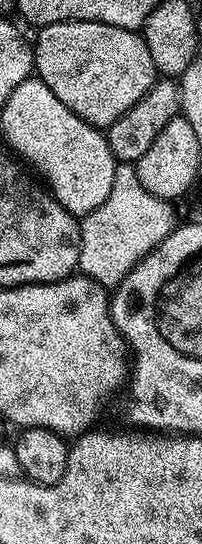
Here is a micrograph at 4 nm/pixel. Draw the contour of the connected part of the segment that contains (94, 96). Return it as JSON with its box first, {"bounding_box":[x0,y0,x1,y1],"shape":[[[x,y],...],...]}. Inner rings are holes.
{"bounding_box":[34,22,157,128],"shape":[[[59,22],[49,26],[41,26],[35,31],[34,38],[34,70],[40,81],[70,108],[70,112],[77,114],[97,128],[106,128],[118,120],[146,92],[153,82],[157,81],[156,65],[150,60],[150,48],[146,48],[143,37],[137,31],[118,28],[101,22]]]}

